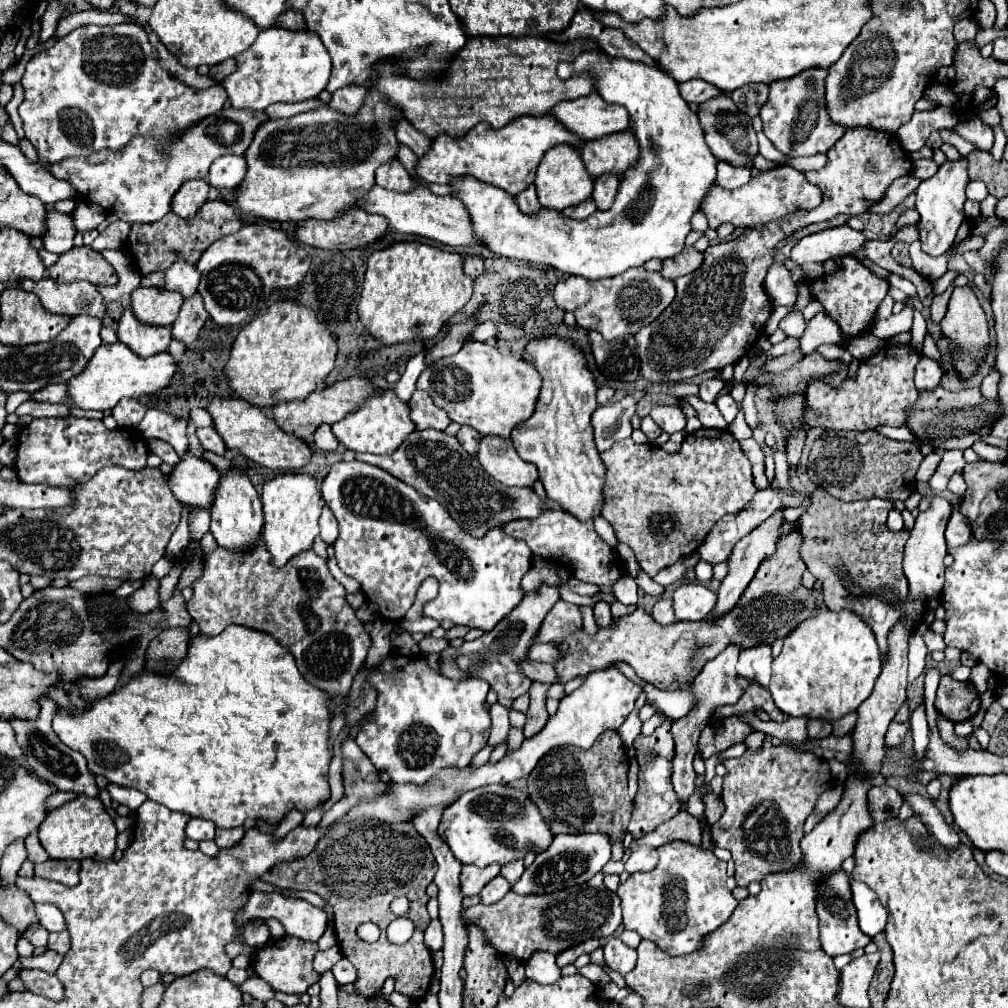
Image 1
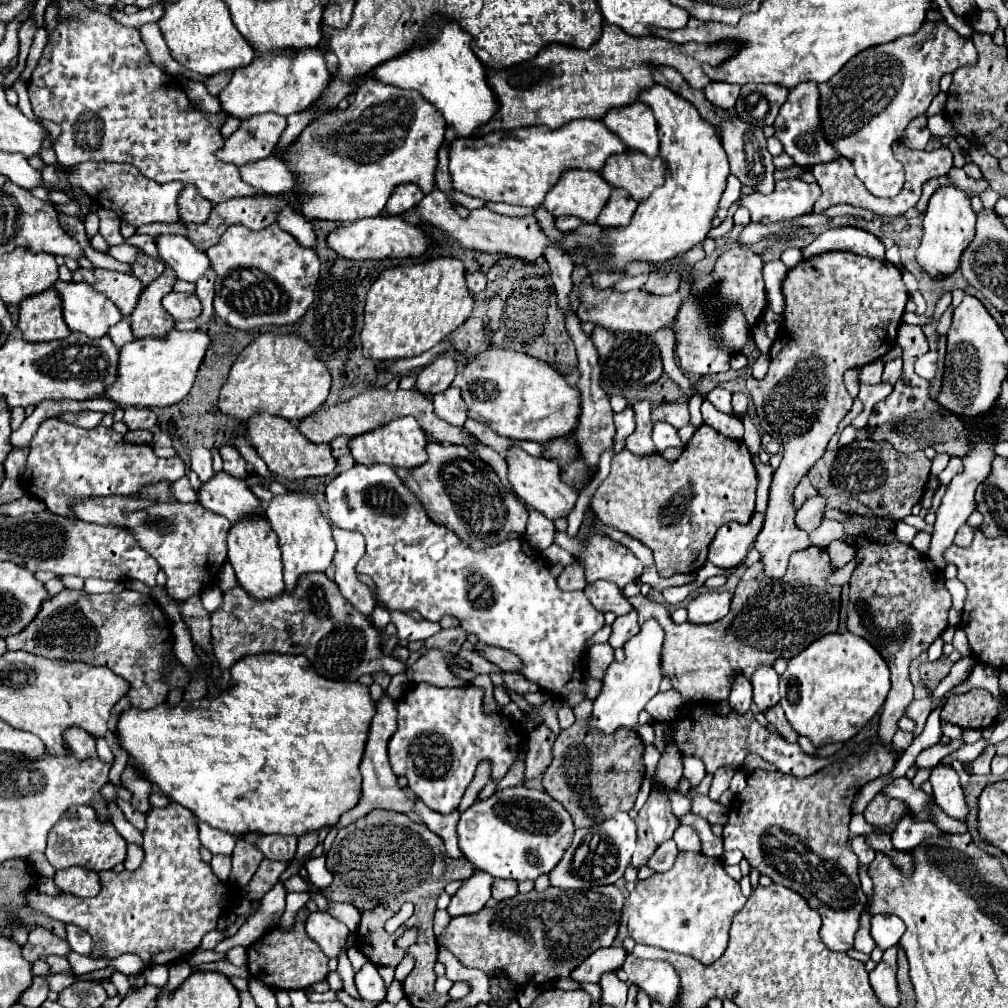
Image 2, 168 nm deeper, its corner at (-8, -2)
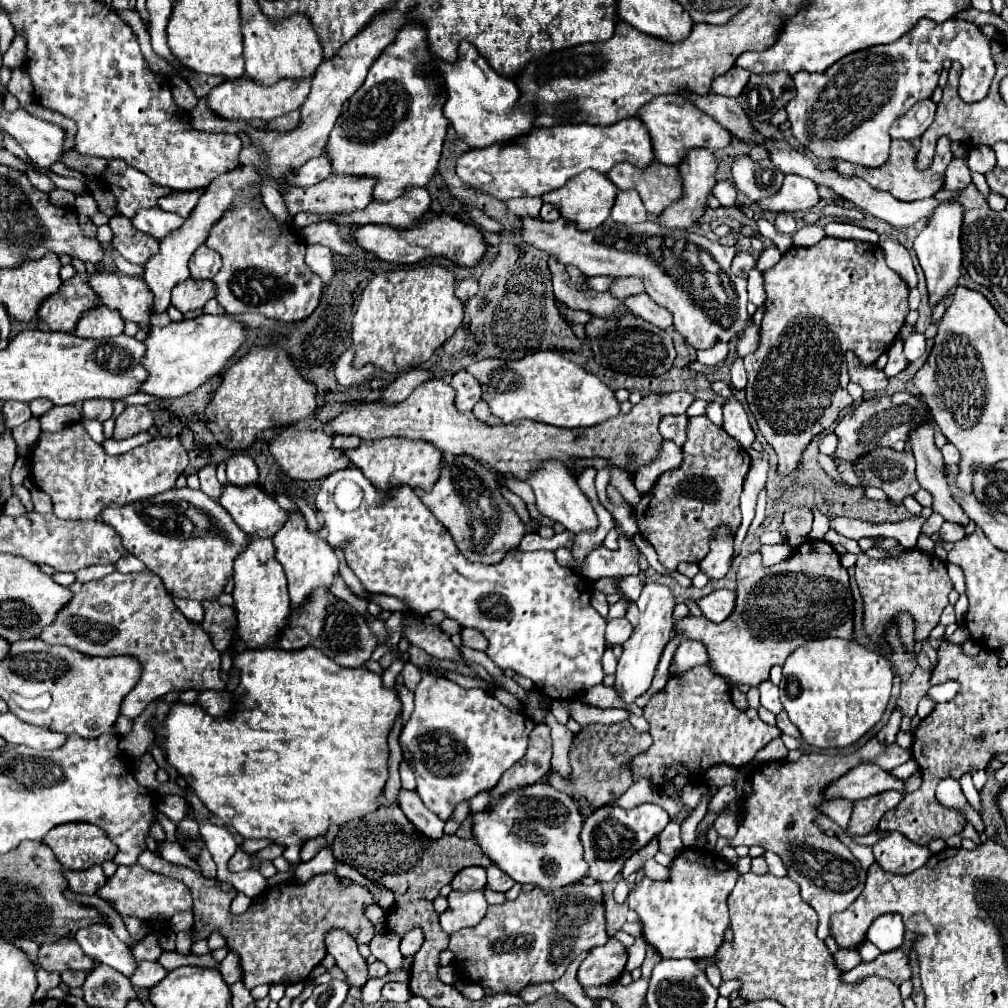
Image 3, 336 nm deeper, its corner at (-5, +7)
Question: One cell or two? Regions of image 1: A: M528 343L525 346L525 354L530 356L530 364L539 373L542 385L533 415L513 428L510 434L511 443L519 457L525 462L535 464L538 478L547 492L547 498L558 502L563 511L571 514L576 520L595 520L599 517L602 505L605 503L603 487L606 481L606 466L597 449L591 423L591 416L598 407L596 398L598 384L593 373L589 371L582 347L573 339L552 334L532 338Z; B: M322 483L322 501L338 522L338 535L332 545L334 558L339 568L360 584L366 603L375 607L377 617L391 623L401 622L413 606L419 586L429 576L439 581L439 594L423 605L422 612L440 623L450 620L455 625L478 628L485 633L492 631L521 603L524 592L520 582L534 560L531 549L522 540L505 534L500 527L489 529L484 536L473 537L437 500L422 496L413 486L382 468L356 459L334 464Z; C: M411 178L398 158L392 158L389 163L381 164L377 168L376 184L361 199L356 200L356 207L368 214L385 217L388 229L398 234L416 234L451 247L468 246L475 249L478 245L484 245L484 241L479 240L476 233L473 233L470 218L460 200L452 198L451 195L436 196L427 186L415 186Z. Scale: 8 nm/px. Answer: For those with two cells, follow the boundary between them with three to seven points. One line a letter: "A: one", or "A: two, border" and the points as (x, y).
A: one
B: one
C: two, border (376, 183), (399, 191), (411, 190), (415, 186)

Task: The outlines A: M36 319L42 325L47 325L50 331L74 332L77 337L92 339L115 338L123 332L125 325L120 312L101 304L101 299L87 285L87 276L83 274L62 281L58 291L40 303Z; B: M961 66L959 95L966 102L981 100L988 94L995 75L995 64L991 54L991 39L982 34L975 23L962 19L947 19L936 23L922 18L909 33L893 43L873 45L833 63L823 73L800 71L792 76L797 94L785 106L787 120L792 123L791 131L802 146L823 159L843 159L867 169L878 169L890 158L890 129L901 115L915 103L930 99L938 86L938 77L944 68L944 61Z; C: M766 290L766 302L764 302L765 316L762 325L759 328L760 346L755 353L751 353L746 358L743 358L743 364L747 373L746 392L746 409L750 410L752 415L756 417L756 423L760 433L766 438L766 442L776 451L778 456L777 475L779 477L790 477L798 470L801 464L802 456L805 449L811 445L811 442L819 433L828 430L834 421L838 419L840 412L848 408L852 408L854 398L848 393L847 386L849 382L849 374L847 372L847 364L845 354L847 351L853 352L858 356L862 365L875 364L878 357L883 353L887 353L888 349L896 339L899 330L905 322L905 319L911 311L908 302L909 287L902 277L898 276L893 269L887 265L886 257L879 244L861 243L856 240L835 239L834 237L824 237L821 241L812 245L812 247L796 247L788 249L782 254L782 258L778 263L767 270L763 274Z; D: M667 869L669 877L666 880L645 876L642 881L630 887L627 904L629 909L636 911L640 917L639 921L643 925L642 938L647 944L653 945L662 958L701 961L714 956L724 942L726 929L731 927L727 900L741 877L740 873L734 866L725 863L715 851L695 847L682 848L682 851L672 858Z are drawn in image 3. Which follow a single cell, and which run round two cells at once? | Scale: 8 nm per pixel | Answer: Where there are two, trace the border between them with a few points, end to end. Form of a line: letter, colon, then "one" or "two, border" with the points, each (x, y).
A: two, border (100, 304), (88, 308), (77, 319), (73, 331)
B: one
C: one
D: one

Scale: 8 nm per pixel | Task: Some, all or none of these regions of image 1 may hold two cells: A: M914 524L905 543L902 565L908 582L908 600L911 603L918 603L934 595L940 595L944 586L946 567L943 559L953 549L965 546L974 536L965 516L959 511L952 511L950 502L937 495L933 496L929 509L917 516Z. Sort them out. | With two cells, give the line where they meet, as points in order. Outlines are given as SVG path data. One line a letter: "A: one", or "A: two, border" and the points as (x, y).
A: two, border (952, 511), (943, 532), (945, 547), (949, 551)

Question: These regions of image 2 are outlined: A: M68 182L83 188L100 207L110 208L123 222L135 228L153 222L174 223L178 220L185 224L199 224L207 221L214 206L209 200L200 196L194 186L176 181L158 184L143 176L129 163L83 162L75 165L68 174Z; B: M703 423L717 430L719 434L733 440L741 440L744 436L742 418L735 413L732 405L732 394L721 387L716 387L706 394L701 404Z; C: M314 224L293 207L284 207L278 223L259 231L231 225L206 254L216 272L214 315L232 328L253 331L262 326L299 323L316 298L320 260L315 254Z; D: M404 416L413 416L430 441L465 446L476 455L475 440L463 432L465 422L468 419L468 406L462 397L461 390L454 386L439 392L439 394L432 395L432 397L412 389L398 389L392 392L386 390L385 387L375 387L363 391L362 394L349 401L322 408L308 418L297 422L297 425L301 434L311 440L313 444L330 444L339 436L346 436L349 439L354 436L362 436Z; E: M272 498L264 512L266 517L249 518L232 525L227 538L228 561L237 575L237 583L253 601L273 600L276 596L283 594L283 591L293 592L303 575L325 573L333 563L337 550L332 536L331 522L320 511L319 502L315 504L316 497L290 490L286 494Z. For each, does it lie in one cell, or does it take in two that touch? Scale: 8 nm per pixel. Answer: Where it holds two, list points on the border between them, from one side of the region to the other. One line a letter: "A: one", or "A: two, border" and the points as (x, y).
A: two, border (185, 185), (176, 197), (176, 208), (180, 219)
B: two, border (705, 399), (721, 412), (738, 417)
C: two, border (277, 224), (288, 231), (301, 245), (314, 250)
D: two, border (432, 397), (433, 412), (436, 415), (450, 424), (463, 427)
E: two, border (266, 516), (266, 520), (276, 536), (277, 545), (281, 552), (283, 582), (286, 590)

